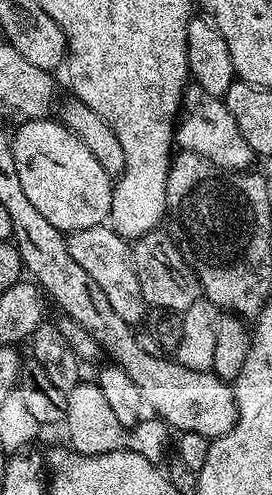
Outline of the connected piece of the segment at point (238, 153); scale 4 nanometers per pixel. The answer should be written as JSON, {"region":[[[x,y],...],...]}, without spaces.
{"region":[[[195,86],[184,90],[184,101],[180,103],[180,114],[176,121],[175,143],[183,151],[198,154],[206,158],[206,162],[214,162],[214,166],[227,172],[243,172],[253,167],[254,153],[250,150],[250,142],[242,138],[242,130],[238,130],[234,114],[226,110],[221,97],[206,94],[206,90]]]}

